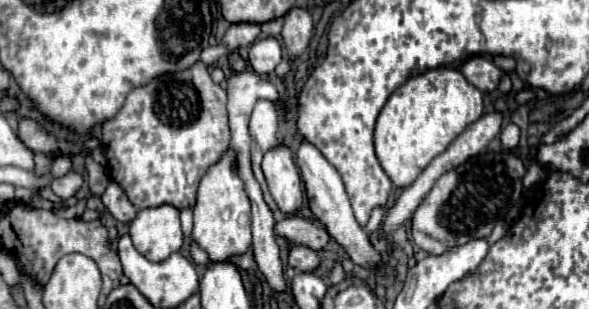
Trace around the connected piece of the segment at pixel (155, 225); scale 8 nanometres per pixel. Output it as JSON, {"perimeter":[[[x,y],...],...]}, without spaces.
{"perimeter":[[[158,205],[138,211],[136,219],[130,223],[130,237],[146,259],[158,261],[180,251],[182,229],[178,209],[174,205]]]}

